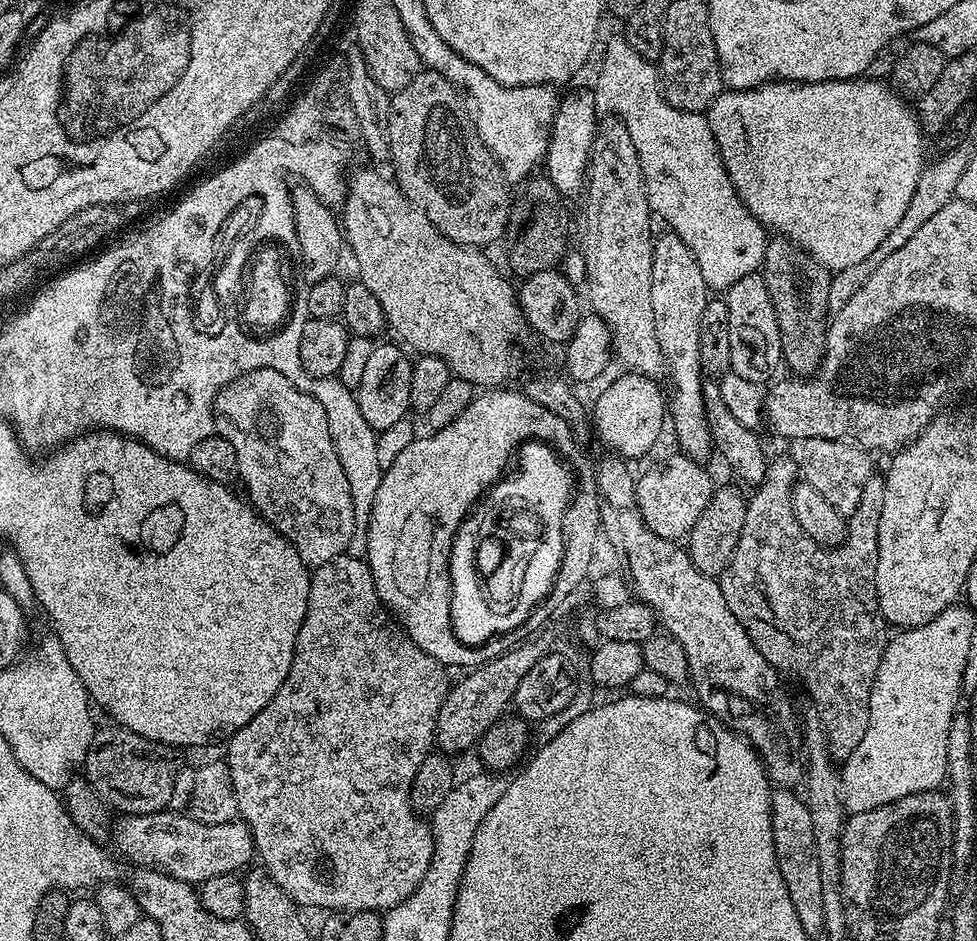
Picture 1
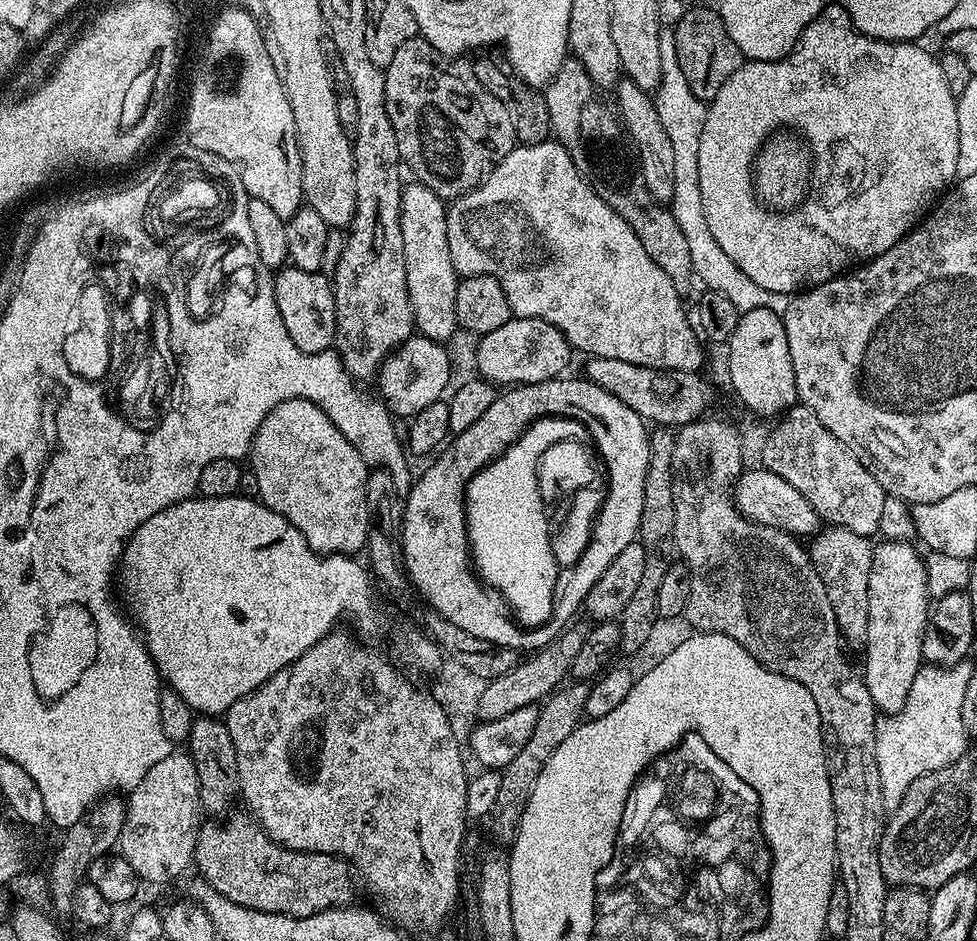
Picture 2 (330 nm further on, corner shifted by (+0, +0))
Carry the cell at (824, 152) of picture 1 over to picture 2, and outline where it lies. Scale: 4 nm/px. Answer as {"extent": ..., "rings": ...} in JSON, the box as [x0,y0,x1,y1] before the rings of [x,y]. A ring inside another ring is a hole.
{"extent":[698,14,958,294],"rings":[[[821,14],[806,26],[795,50],[780,60],[750,60],[740,65],[726,86],[707,105],[706,122],[702,126],[702,138],[698,142],[698,186],[702,190],[702,214],[706,214],[706,226],[726,250],[730,262],[758,282],[762,290],[781,294],[796,294],[815,288],[827,280],[841,275],[861,262],[881,256],[903,236],[907,236],[934,201],[957,179],[958,170],[958,110],[956,97],[942,78],[942,66],[935,55],[931,56],[916,42],[876,40],[857,30],[851,23],[843,24],[829,14]]]}

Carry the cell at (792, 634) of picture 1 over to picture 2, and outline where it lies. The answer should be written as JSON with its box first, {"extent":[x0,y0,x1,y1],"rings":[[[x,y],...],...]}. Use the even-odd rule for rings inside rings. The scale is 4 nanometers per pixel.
{"extent":[807,526,873,650],"rings":[[[835,526],[821,527],[807,545],[808,556],[826,586],[826,594],[830,598],[834,618],[840,627],[840,635],[849,645],[852,643],[856,650],[863,649],[864,643],[868,641],[873,547],[873,541],[869,537]]]}

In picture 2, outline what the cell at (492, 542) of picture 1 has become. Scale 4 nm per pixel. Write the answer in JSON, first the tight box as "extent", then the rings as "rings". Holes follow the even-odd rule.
{"extent":[466,418,598,628],"rings":[[[545,418],[537,420],[536,423],[528,427],[527,430],[519,436],[516,441],[508,445],[508,449],[504,451],[499,458],[492,461],[484,467],[477,476],[468,484],[466,493],[466,511],[468,513],[468,542],[472,553],[472,563],[485,584],[492,588],[498,589],[504,596],[512,610],[512,615],[516,617],[516,623],[526,628],[536,628],[540,624],[545,624],[552,617],[552,599],[554,598],[554,582],[556,581],[556,573],[558,571],[558,563],[556,564],[556,552],[554,549],[554,541],[552,541],[544,532],[544,515],[540,513],[540,495],[537,494],[536,488],[538,481],[536,480],[536,472],[544,472],[544,464],[548,464],[548,472],[552,472],[552,476],[588,476],[588,484],[596,484],[592,481],[592,456],[598,449],[592,439],[590,433],[584,429],[584,425],[576,420],[567,418]]]}

